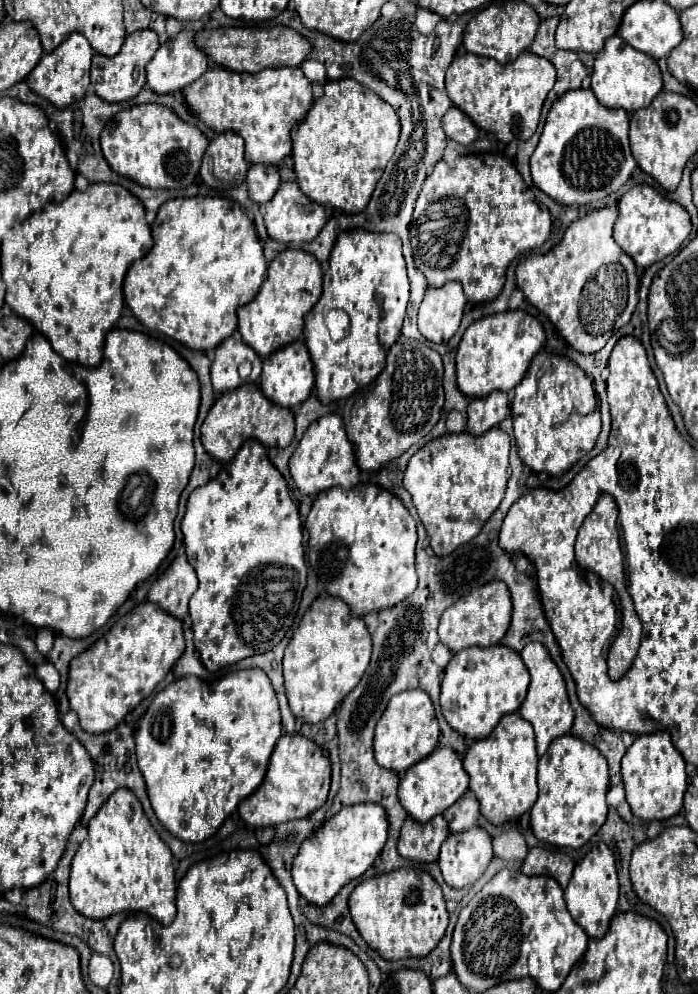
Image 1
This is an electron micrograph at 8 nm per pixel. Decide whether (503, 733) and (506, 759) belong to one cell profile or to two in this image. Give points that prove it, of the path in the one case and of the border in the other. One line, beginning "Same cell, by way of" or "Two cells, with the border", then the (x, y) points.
Same cell, by way of (504, 746)

